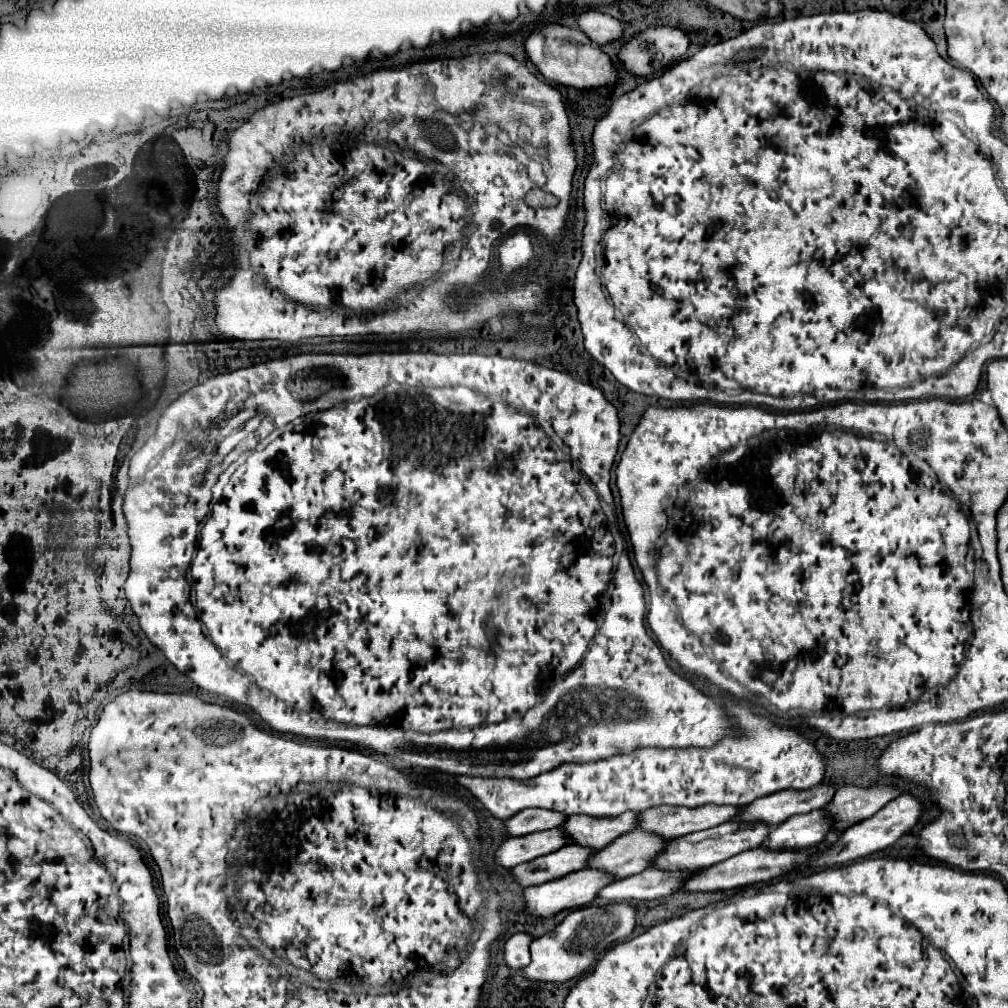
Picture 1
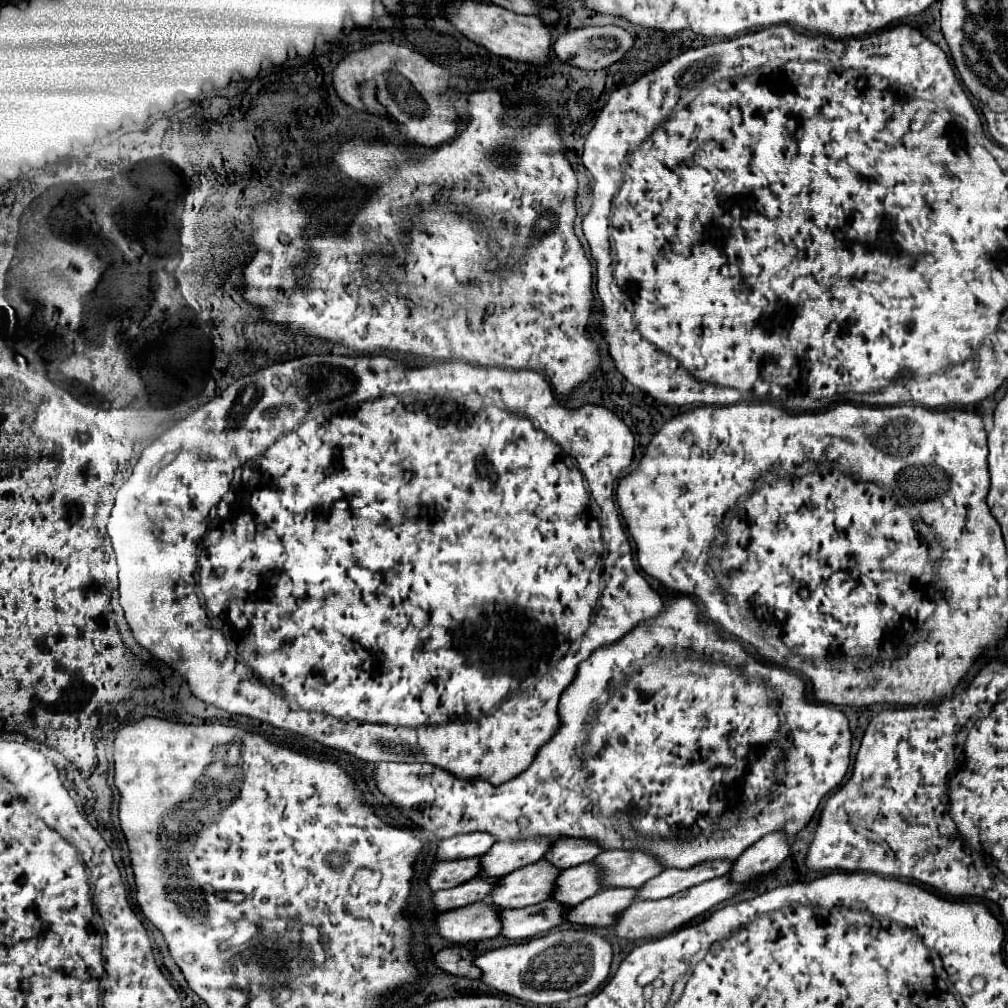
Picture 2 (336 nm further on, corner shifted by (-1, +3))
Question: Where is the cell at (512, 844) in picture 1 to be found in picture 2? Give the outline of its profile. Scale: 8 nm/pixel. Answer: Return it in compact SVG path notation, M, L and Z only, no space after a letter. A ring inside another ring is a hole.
M480 857L462 859L462 861L438 861L432 869L432 875L428 879L432 891L450 889L464 881L470 881L482 873Z

